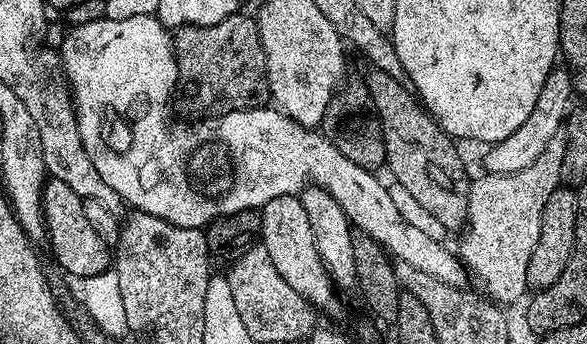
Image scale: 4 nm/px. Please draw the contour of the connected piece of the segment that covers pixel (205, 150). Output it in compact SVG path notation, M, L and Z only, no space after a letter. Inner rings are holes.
M155 16L118 18L117 20L105 18L69 27L65 34L65 41L58 49L58 55L64 69L66 83L70 89L72 103L76 109L76 121L78 122L78 130L82 134L82 146L86 146L86 154L90 154L90 162L94 162L94 170L98 170L102 182L106 182L106 186L110 186L110 190L114 190L114 194L118 194L127 207L129 204L129 209L156 215L158 218L172 223L175 227L192 227L204 230L214 221L222 219L223 216L233 216L242 210L260 210L263 209L266 202L270 202L274 198L297 195L305 191L306 185L309 183L307 180L312 179L311 183L313 185L323 188L325 192L330 194L330 198L334 198L334 202L338 202L338 206L346 214L346 218L353 229L374 238L374 242L378 242L389 256L402 262L410 262L410 266L414 266L414 270L422 270L422 274L430 274L430 278L438 278L438 282L446 282L455 288L465 287L466 269L460 263L459 255L455 251L447 252L441 241L430 238L428 234L422 234L422 230L410 226L410 222L406 222L406 218L402 218L402 214L398 214L398 206L394 206L394 201L388 193L388 184L385 181L380 181L376 177L379 175L375 171L362 166L354 166L354 162L350 162L350 158L343 156L334 147L327 135L310 128L304 128L301 124L295 124L290 117L285 116L283 112L272 106L241 108L239 112L225 112L218 116L196 118L200 120L194 121L193 124L183 124L182 121L175 120L172 117L172 91L177 91L180 75L176 69L174 36L169 29L165 28L164 23L156 19Z

